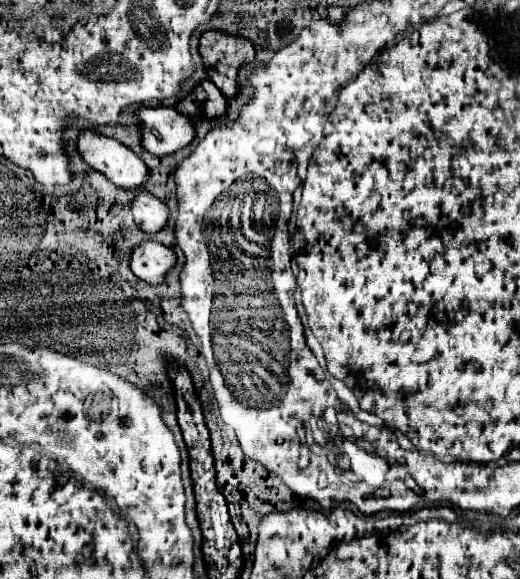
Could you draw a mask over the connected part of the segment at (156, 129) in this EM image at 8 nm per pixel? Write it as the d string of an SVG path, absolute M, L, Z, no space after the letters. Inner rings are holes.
M138 108L134 118L140 120L140 136L142 146L156 156L168 156L184 146L188 146L194 138L192 122L176 112L176 108Z

